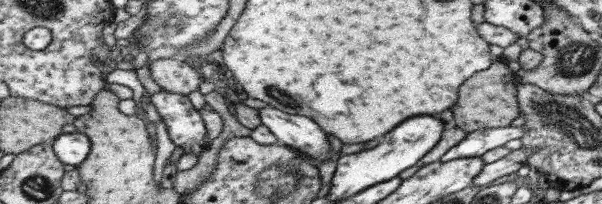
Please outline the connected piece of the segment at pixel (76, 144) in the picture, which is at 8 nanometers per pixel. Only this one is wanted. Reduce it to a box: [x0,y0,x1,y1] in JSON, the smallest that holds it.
[50,131,90,166]

